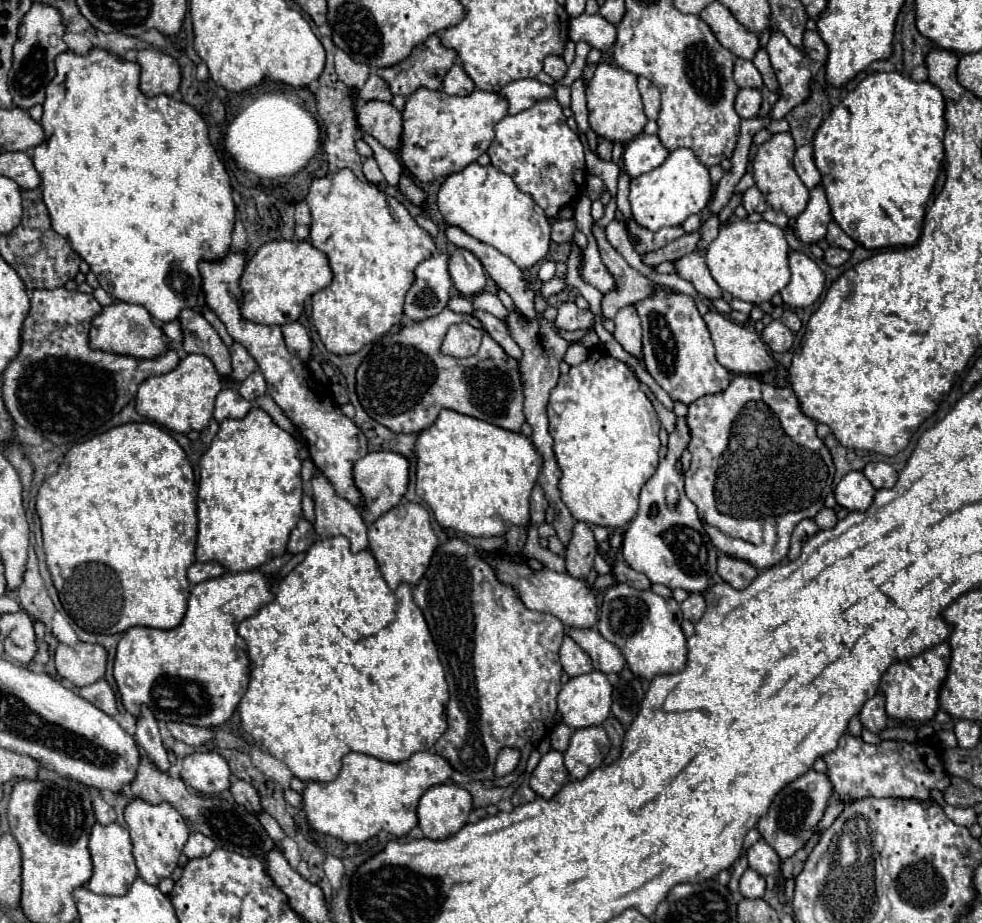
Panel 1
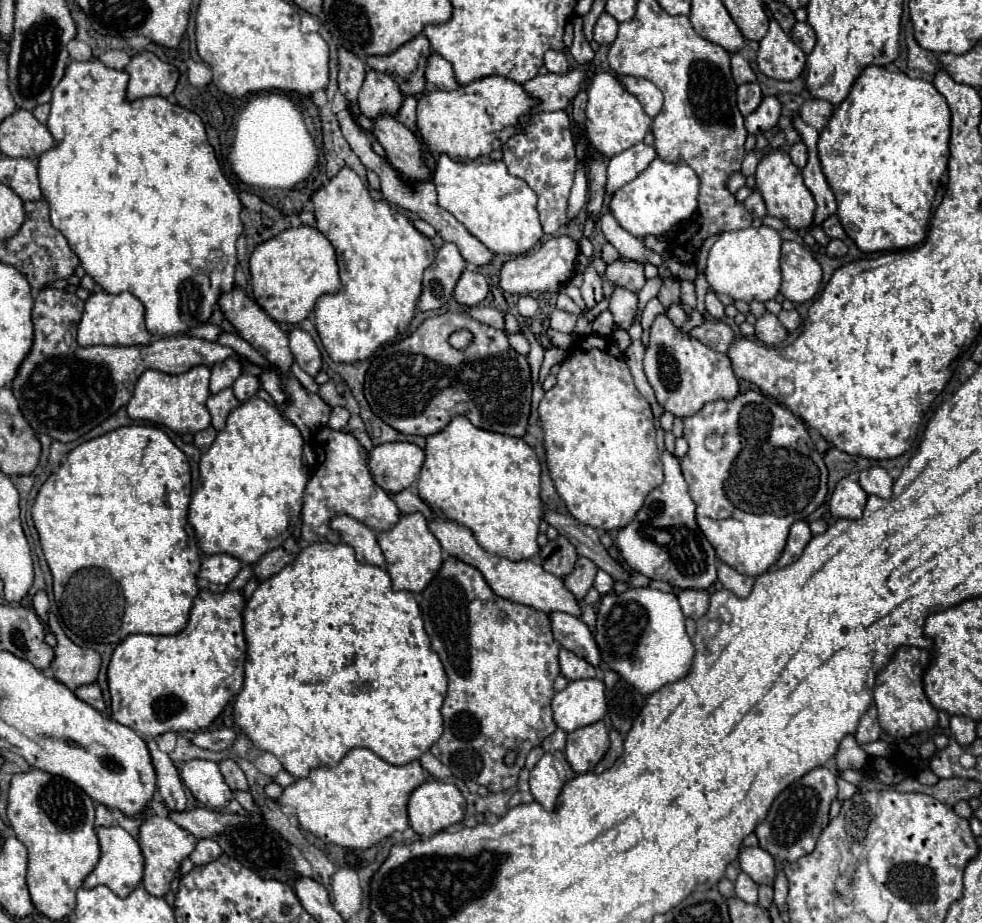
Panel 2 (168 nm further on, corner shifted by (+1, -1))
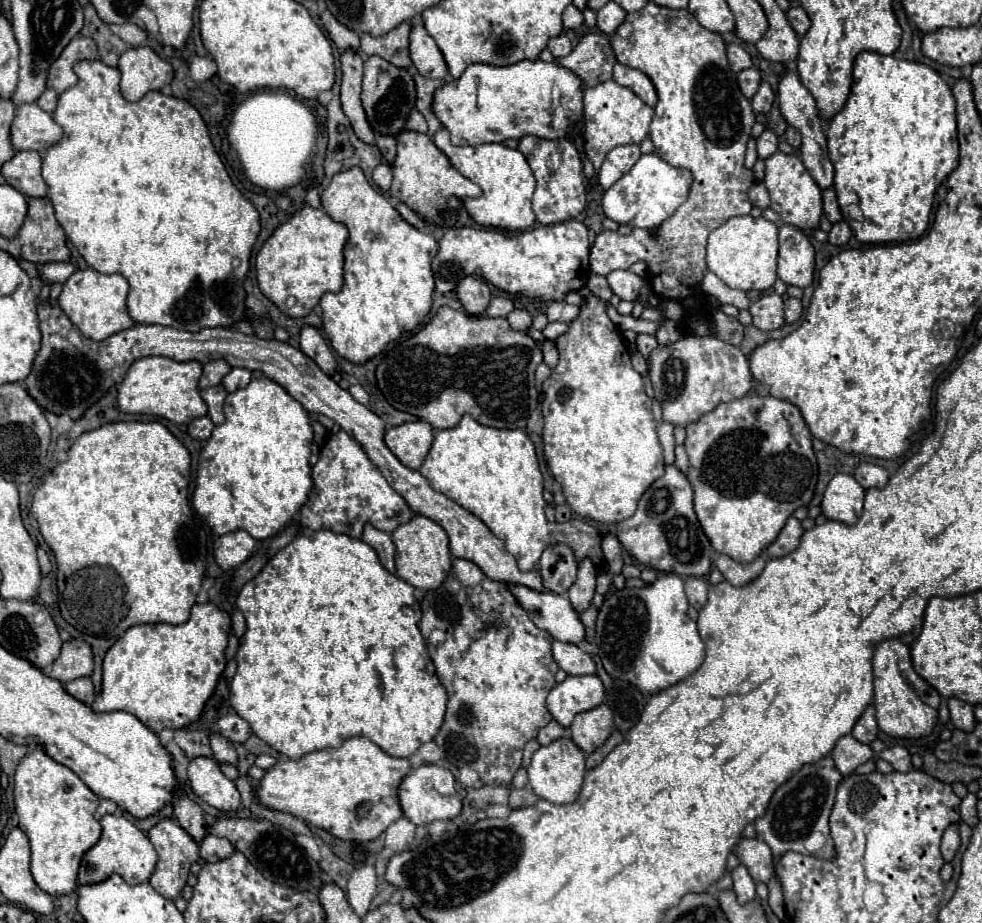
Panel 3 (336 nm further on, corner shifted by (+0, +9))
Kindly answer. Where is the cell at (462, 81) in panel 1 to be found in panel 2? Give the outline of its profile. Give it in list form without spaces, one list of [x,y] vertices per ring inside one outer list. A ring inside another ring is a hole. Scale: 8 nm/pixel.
[[[433,53],[429,57],[425,77],[431,85],[435,85],[441,91],[455,91],[455,87],[459,87],[459,83],[455,81],[455,73],[453,73],[451,63],[447,63],[447,59],[443,59],[437,53]]]

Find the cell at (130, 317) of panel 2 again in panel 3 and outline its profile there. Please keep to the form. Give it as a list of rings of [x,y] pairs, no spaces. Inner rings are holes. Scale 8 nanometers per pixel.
[[[92,267],[78,269],[68,277],[62,285],[62,293],[58,297],[60,309],[70,317],[70,321],[82,331],[84,337],[92,341],[104,341],[106,337],[132,327],[132,319],[126,311],[126,295],[128,295],[128,281],[120,275],[104,275]]]

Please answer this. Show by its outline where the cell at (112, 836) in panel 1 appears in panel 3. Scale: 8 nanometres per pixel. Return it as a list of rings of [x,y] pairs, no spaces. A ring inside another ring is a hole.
[[[104,815],[100,819],[100,825],[102,825],[100,841],[84,853],[78,871],[78,883],[96,885],[100,881],[106,881],[112,873],[118,873],[130,885],[146,883],[148,877],[152,875],[152,869],[156,867],[156,849],[148,841],[148,837],[122,815]]]

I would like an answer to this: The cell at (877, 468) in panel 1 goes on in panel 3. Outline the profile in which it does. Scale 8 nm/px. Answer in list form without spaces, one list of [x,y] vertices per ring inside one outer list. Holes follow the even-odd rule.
[[[862,463],[856,471],[854,471],[856,481],[864,487],[864,489],[882,489],[888,483],[888,473],[886,469],[874,465],[874,463]]]

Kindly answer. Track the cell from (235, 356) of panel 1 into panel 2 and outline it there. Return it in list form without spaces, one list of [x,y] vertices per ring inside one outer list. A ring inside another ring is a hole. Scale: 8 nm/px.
[[[225,359],[211,367],[211,393],[219,393],[221,389],[227,389],[235,383],[235,379],[243,373],[243,361],[241,359]]]

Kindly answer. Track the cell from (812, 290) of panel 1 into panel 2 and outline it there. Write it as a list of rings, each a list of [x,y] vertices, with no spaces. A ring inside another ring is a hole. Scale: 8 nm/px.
[[[783,241],[781,247],[781,293],[793,303],[811,301],[821,287],[821,267],[813,255],[795,241]]]

